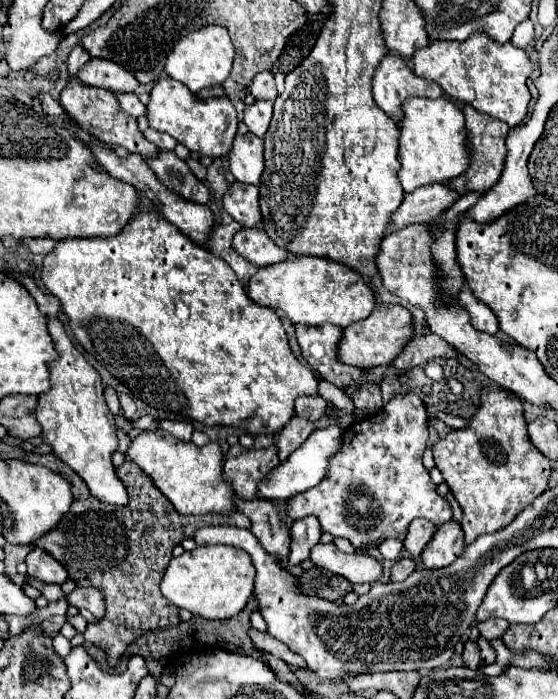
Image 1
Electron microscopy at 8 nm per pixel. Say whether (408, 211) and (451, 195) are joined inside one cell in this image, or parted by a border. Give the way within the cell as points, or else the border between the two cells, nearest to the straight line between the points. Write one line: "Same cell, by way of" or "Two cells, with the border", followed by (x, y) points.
Same cell, by way of (413, 209)

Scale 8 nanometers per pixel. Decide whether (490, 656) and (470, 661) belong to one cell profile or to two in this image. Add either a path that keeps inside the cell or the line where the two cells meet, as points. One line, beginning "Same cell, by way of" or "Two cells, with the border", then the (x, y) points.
Two cells, with the border (477, 643), (479, 645), (480, 657), (482, 658), (482, 660)

